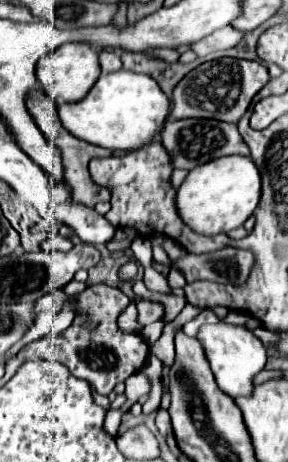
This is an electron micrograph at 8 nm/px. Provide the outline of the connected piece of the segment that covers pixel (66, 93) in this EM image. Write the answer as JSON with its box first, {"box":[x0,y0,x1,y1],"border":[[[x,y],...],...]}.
{"box":[35,43,101,105],"border":[[[67,43],[63,47],[57,47],[55,51],[51,51],[47,57],[39,59],[39,63],[37,63],[35,75],[37,75],[41,89],[51,97],[51,101],[55,105],[77,103],[79,99],[85,97],[85,93],[95,85],[95,81],[101,75],[97,55],[99,53],[87,43]]]}

